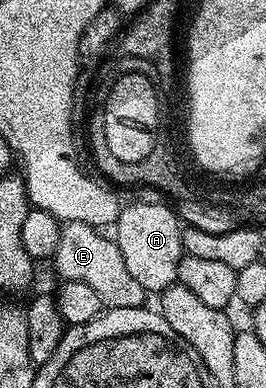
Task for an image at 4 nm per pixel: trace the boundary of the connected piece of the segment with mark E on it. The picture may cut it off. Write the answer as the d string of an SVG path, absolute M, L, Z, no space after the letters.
M70 220L62 223L59 234L59 246L51 258L51 264L57 267L62 281L83 282L99 294L102 305L110 308L139 308L146 303L147 293L134 276L127 271L123 263L123 254L119 254L116 239L105 237L104 231L98 230L91 224Z

